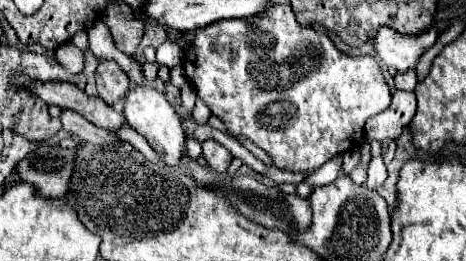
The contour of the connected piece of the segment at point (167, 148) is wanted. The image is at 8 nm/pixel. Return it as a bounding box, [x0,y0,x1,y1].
[124,86,186,166]

